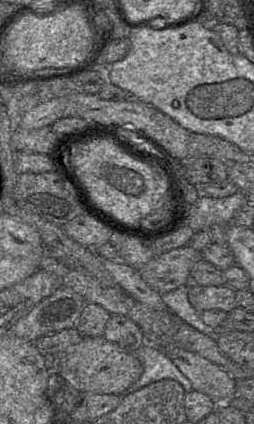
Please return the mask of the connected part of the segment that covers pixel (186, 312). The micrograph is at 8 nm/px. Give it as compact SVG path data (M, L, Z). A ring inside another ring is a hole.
M184 285L175 290L162 294L162 300L169 310L180 317L187 324L202 334L213 336L212 329L203 322L200 313L197 312L188 300L189 287Z

